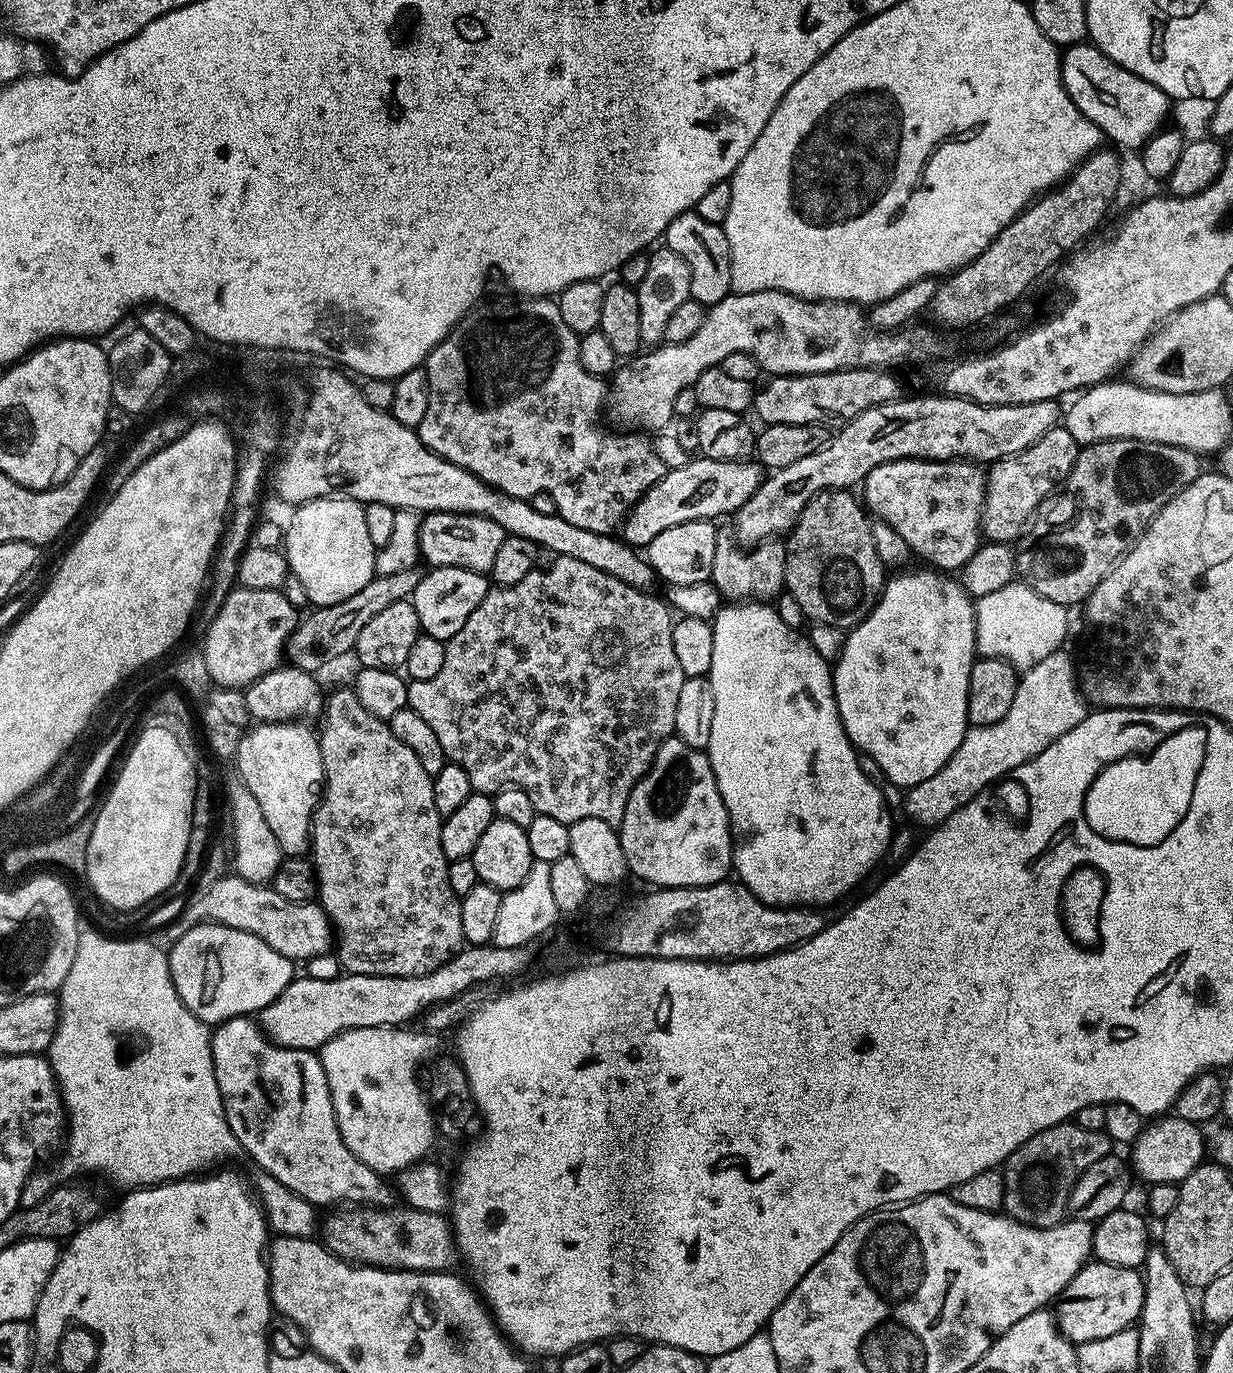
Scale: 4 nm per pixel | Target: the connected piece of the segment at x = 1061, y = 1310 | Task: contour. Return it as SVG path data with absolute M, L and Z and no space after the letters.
M1099 1262L1085 1264L1078 1270L1078 1274L1074 1274L1062 1293L1062 1299L1055 1305L1056 1327L1077 1346L1088 1344L1091 1340L1110 1338L1131 1329L1141 1319L1144 1311L1146 1280L1140 1274L1134 1268L1119 1268Z

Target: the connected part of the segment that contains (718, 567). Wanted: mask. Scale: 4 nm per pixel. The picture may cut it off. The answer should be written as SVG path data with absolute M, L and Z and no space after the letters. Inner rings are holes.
M717 531L716 538L711 582L725 601L768 602L785 591L786 547L779 539L766 540L755 548L745 548L731 531Z

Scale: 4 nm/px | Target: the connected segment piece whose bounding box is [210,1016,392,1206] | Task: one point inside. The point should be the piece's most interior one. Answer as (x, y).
(277, 1102)

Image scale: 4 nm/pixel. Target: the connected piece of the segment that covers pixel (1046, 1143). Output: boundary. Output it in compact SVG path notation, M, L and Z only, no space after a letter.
M1065 1122L1056 1124L1052 1128L1034 1134L1014 1154L1010 1154L1002 1165L1004 1178L1004 1207L1007 1215L1022 1221L1023 1224L1032 1224L1036 1228L1052 1228L1055 1224L1063 1224L1066 1219L1068 1206L1068 1192L1070 1182L1075 1181L1080 1173L1094 1166L1103 1156L1113 1151L1113 1141L1108 1139L1107 1133L1097 1132L1096 1128L1084 1128L1078 1122Z

